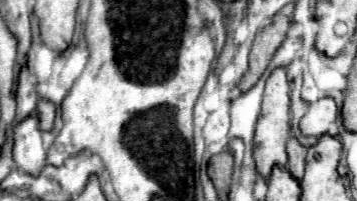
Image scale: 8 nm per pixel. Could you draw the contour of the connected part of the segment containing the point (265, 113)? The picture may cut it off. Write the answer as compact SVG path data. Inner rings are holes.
M275 68L271 72L271 76L265 82L265 94L263 94L263 110L261 116L257 120L257 130L255 130L255 148L253 148L253 156L255 156L255 164L261 176L269 176L273 166L285 166L287 164L287 152L285 152L285 142L289 138L291 126L291 112L289 112L289 86L287 86L287 70L285 68Z

